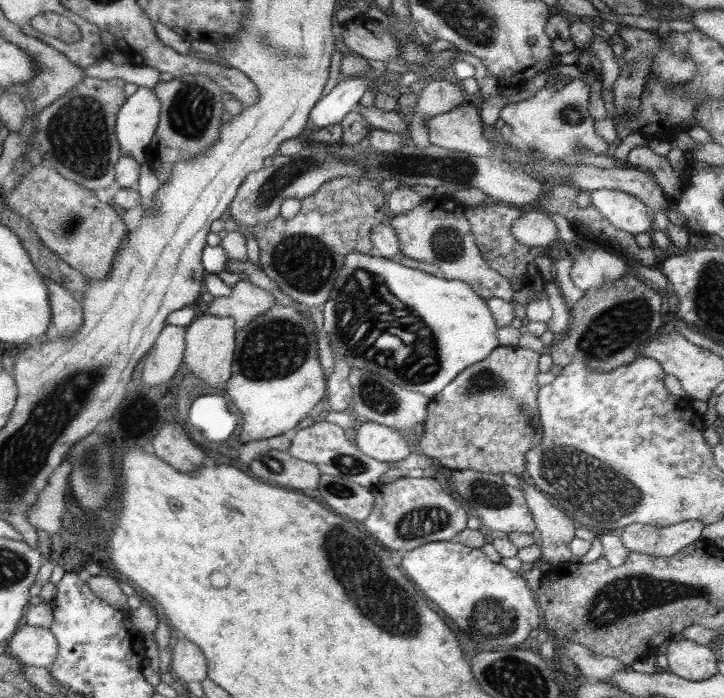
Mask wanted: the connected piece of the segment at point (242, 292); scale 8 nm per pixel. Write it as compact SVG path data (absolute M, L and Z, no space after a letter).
M240 280L231 288L230 295L214 297L214 300L207 304L208 314L233 318L236 330L242 329L252 319L276 305L274 295L253 284L251 280Z

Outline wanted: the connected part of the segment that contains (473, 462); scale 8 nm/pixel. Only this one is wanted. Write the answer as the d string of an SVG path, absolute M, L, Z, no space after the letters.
M499 345L483 361L465 368L452 382L428 402L427 415L421 439L414 449L424 456L436 458L447 469L472 469L497 475L511 472L527 478L526 454L538 447L544 437L540 412L536 376L539 373L540 353L516 346Z

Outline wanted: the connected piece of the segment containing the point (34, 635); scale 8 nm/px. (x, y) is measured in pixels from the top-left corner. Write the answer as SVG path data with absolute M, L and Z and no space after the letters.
M23 622L9 640L8 649L22 665L50 666L59 652L57 639L49 628Z

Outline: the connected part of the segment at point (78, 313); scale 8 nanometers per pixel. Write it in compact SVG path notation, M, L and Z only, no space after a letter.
M44 277L44 284L50 296L51 322L54 322L60 337L70 337L82 325L83 306L74 298L72 292L54 279Z

